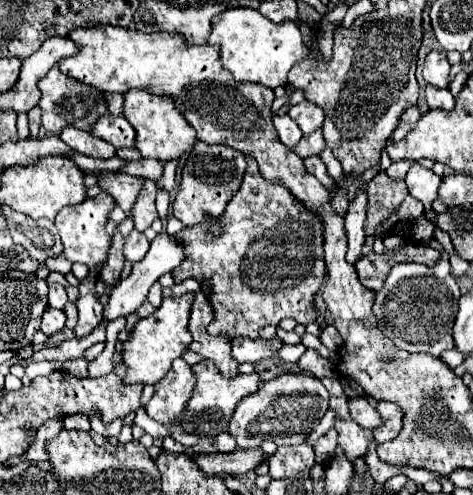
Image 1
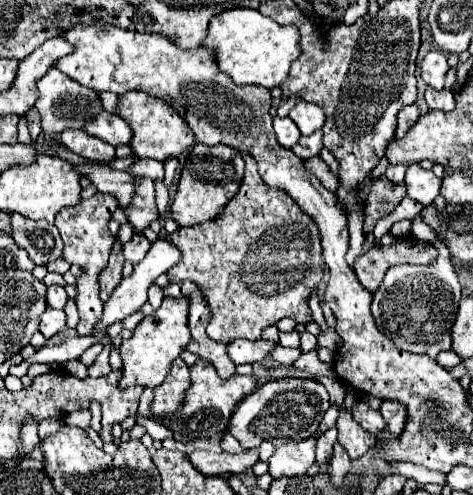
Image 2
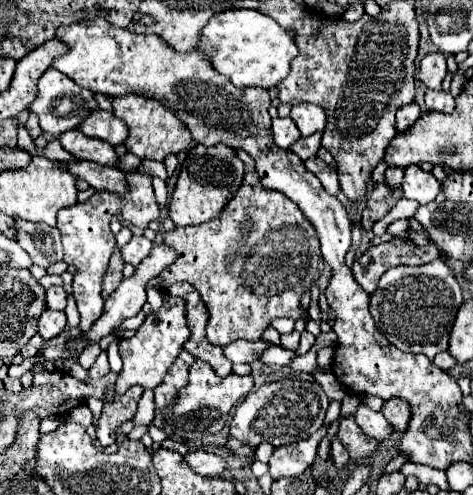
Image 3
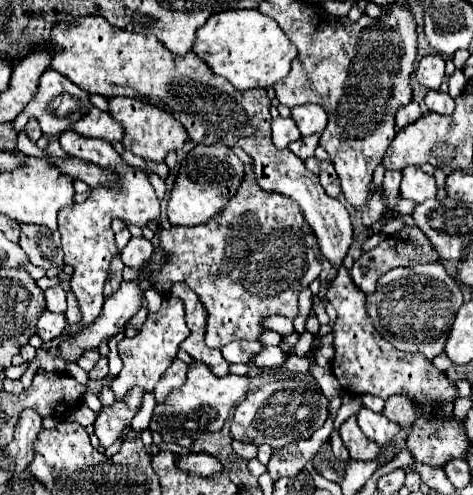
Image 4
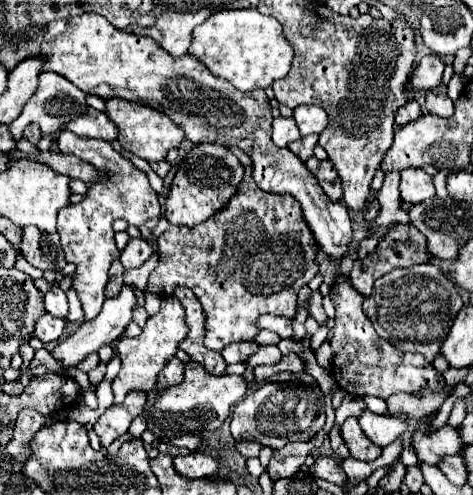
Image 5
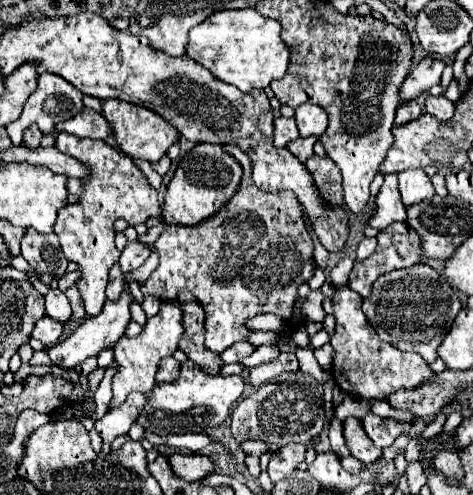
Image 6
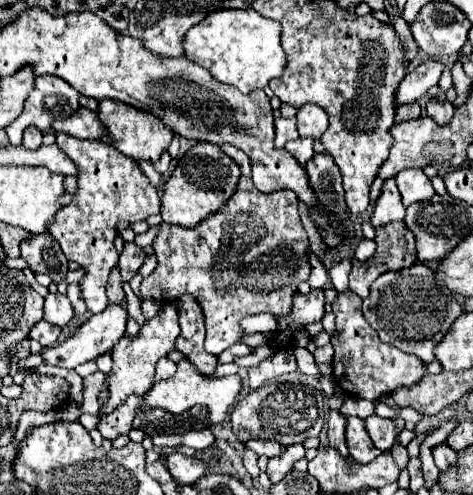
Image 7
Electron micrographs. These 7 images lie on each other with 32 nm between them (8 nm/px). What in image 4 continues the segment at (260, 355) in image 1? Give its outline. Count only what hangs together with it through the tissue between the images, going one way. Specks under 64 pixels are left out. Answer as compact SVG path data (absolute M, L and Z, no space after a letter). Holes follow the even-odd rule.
M232 342L222 348L222 356L228 360L228 364L244 362L248 364L254 354L258 354L262 348L260 342Z

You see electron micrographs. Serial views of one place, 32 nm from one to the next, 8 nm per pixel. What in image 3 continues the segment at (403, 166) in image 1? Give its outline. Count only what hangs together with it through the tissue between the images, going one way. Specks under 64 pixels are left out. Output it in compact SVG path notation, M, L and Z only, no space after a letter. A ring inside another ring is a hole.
M388 168L384 182L388 182L388 188L396 190L402 184L402 176L404 176L404 170L402 168Z

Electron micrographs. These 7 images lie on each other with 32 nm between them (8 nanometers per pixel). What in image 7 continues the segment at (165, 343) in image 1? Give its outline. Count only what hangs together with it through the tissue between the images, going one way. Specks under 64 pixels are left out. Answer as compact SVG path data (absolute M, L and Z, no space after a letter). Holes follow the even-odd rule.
M164 304L164 312L160 316L154 316L146 324L140 326L140 332L136 336L124 334L116 348L112 350L112 372L108 376L108 398L102 402L102 414L110 414L114 408L124 404L124 400L130 394L144 396L148 388L154 384L154 368L156 362L166 356L170 350L174 350L176 338L180 334L178 326L178 310L174 304Z

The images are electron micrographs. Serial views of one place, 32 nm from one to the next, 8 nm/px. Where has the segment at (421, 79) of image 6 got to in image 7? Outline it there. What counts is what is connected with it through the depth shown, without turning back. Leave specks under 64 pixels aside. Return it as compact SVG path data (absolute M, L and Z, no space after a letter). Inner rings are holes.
M428 60L416 66L414 70L410 70L400 82L400 86L396 88L396 106L420 100L432 86L438 84L442 70L444 70L444 64L434 60Z

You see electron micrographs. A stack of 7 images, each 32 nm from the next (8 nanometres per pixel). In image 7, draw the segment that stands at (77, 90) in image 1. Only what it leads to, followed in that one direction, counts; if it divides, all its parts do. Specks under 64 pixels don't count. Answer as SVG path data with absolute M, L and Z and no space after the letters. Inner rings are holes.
M40 76L34 80L34 90L28 94L24 102L22 114L6 126L6 134L12 146L22 144L22 130L28 126L36 126L42 132L50 132L54 120L70 116L80 108L78 92L68 86L62 78L56 76Z

